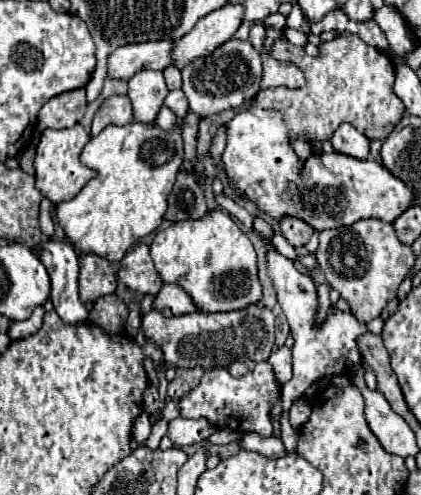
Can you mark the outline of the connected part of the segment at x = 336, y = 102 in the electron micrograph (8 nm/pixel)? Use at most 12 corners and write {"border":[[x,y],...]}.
{"border":[[351,33],[319,57],[285,39],[271,57],[305,73],[269,87],[291,141],[329,141],[341,123],[391,129],[405,113],[393,63]]}

